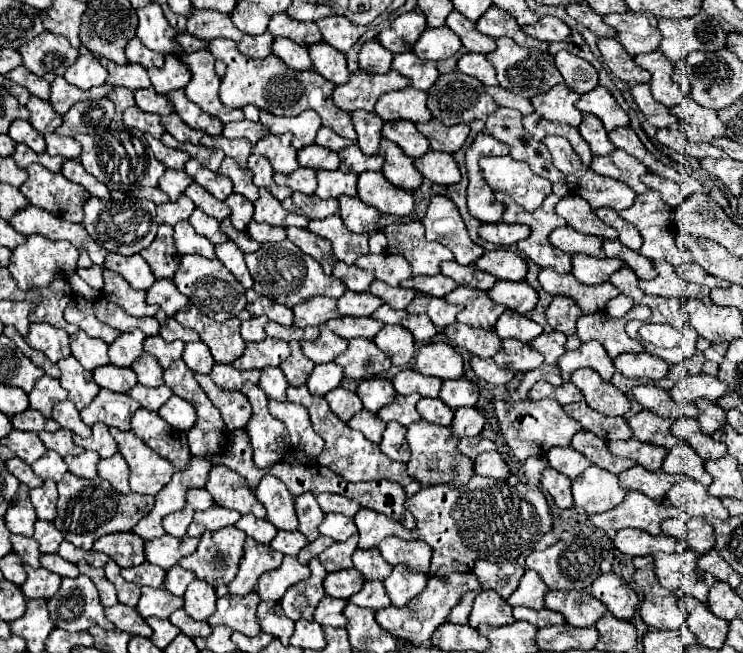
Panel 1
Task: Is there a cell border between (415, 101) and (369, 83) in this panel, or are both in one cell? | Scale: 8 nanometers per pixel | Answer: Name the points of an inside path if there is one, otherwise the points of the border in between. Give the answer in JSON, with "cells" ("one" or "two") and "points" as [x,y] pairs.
{"cells":"two","points":[[374,111],[374,107],[377,105],[379,98],[383,94],[392,91],[404,90],[405,88],[407,88],[407,86],[410,85]]}

